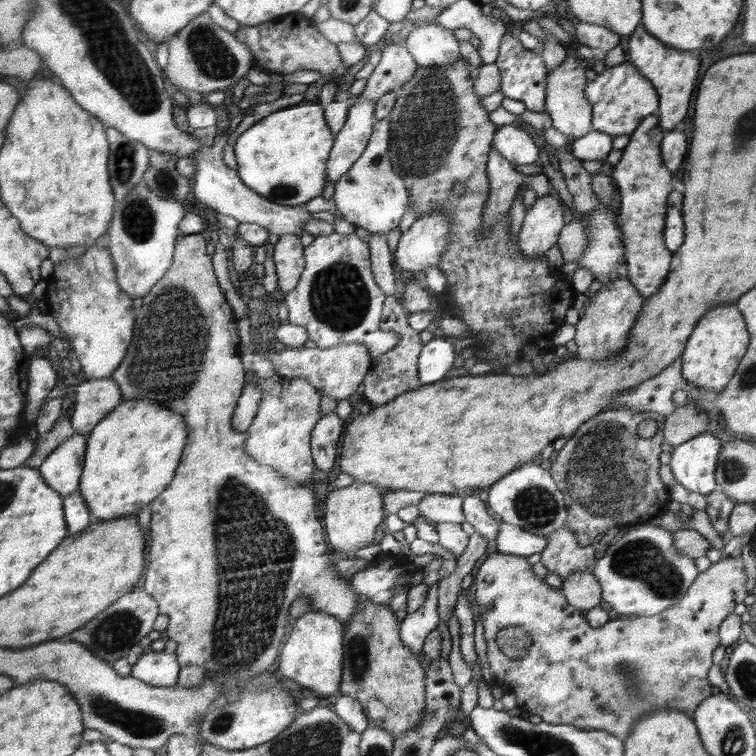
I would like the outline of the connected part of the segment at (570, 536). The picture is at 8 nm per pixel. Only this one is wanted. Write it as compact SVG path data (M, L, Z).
M564 527L547 537L548 544L540 552L540 562L548 571L556 572L561 579L568 579L572 573L592 570L595 549L579 545L572 529Z

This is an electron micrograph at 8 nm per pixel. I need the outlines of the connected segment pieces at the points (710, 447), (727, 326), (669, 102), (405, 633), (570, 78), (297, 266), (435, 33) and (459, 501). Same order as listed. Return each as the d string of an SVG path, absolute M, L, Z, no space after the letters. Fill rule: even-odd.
M712 432L699 434L671 448L670 468L676 482L686 490L707 495L716 488L715 468L723 440Z
M728 304L712 310L712 314L708 314L708 318L695 327L696 334L691 334L692 342L687 342L682 356L683 378L697 387L720 392L734 377L736 366L748 348L750 334L746 330L744 318L734 304Z
M643 24L636 28L628 40L630 62L651 79L659 93L659 108L656 113L659 115L659 123L663 126L664 132L672 130L686 116L688 102L692 98L700 74L700 58L696 54L692 54L690 50L670 50L670 48L655 35L648 33Z
M428 587L426 602L412 615L404 617L400 634L403 642L416 651L416 657L422 654L424 640L432 630L437 629L439 616L437 611L438 592L436 587Z
M566 54L565 62L562 62L558 69L550 72L547 77L547 98L545 110L549 114L549 120L556 130L572 138L582 138L585 134L590 133L594 124L594 107L587 98L585 93L586 76L584 76L584 64L580 64L576 57L580 54Z
M281 235L274 245L274 265L278 277L278 289L285 295L292 293L300 281L306 262L303 244L298 235Z
M431 21L414 25L408 37L401 42L411 52L418 67L451 66L462 57L459 39L452 34L452 30Z
M428 493L417 507L421 517L431 524L452 522L462 525L465 522L463 498L455 494Z

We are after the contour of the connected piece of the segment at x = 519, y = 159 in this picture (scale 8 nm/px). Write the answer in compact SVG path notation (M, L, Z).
M512 124L500 127L494 143L495 145L492 147L515 166L532 164L539 160L539 150L532 137L525 130Z

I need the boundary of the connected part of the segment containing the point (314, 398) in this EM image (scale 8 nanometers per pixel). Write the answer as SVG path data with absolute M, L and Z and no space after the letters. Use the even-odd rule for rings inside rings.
M280 375L271 378L259 377L255 386L262 399L258 401L256 417L245 430L249 435L245 442L247 454L264 466L272 466L272 470L276 470L280 478L304 484L304 480L312 478L316 470L310 454L310 436L316 422L322 418L322 392L306 378L287 378Z

